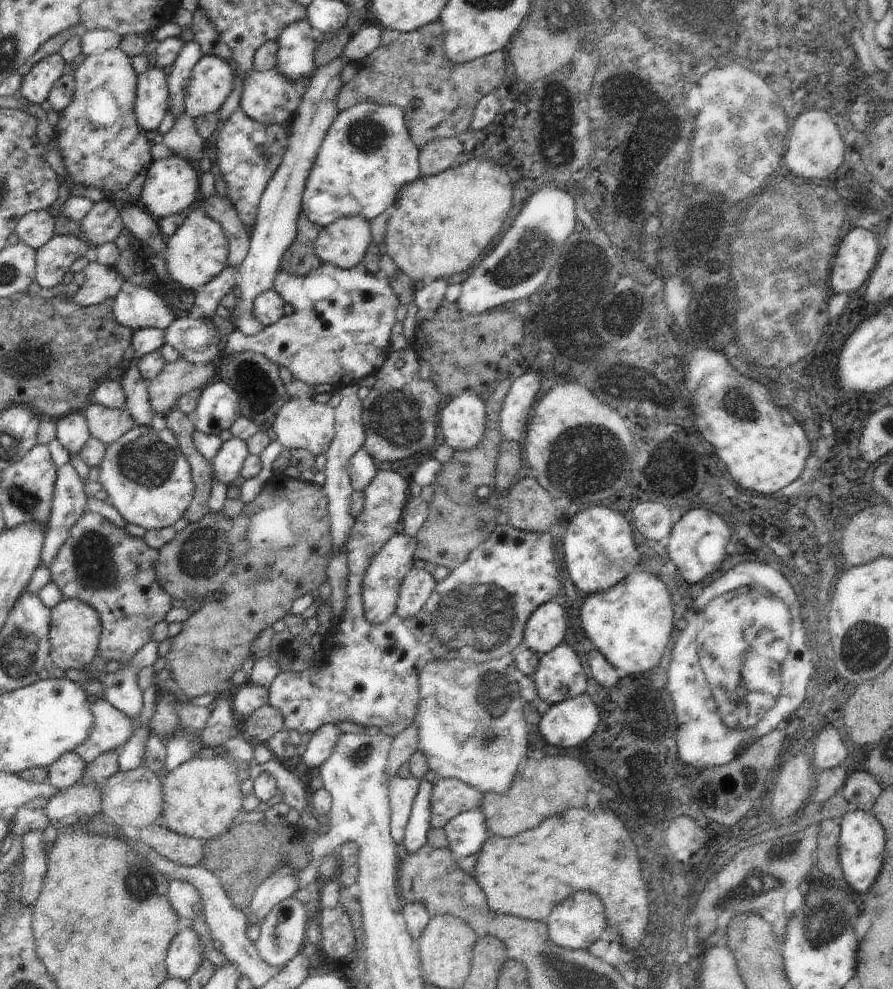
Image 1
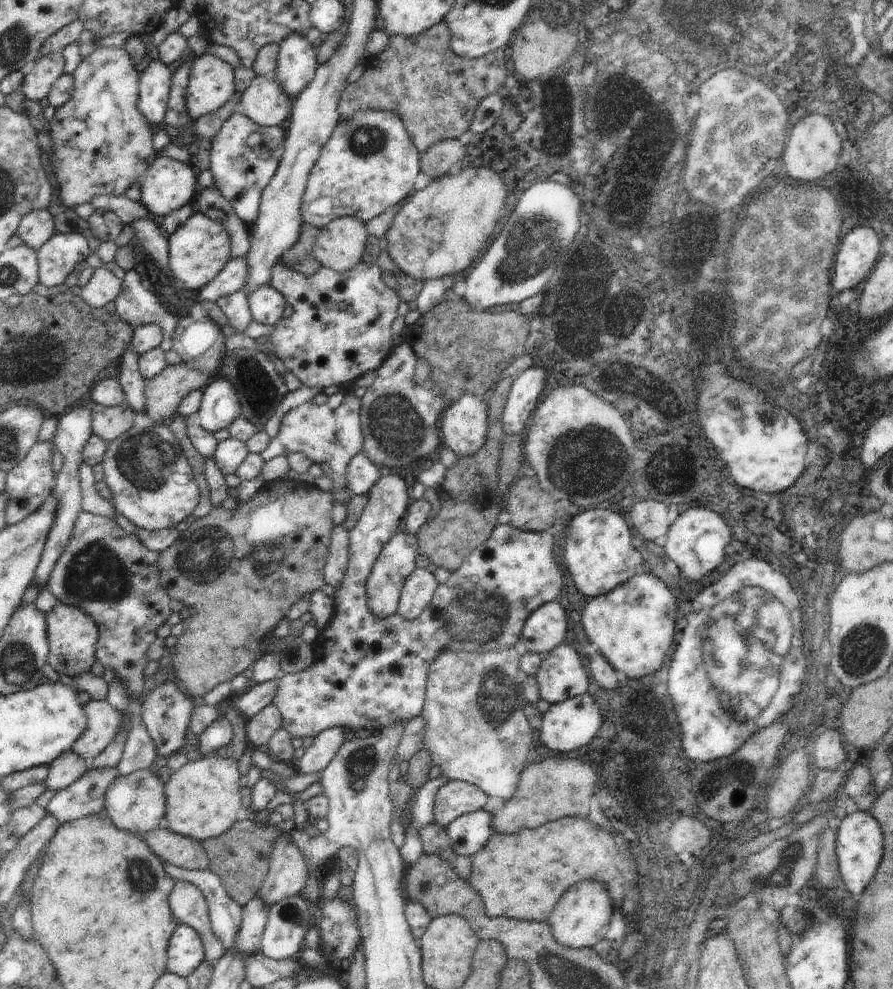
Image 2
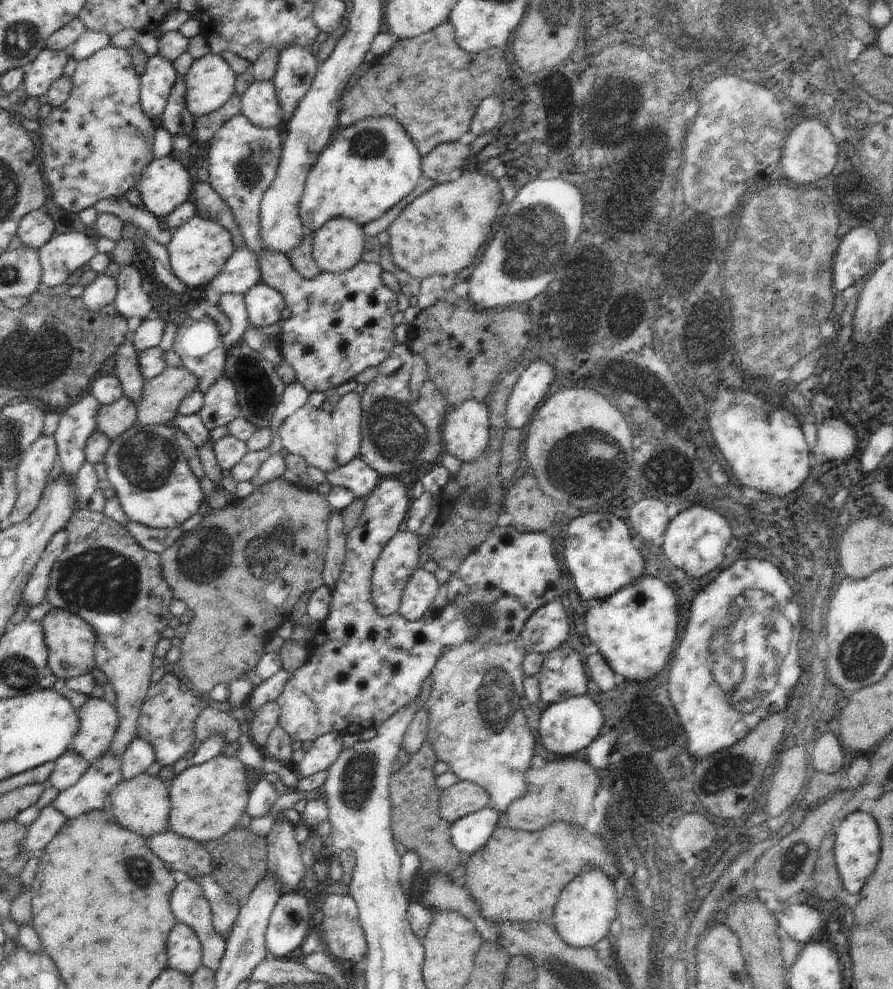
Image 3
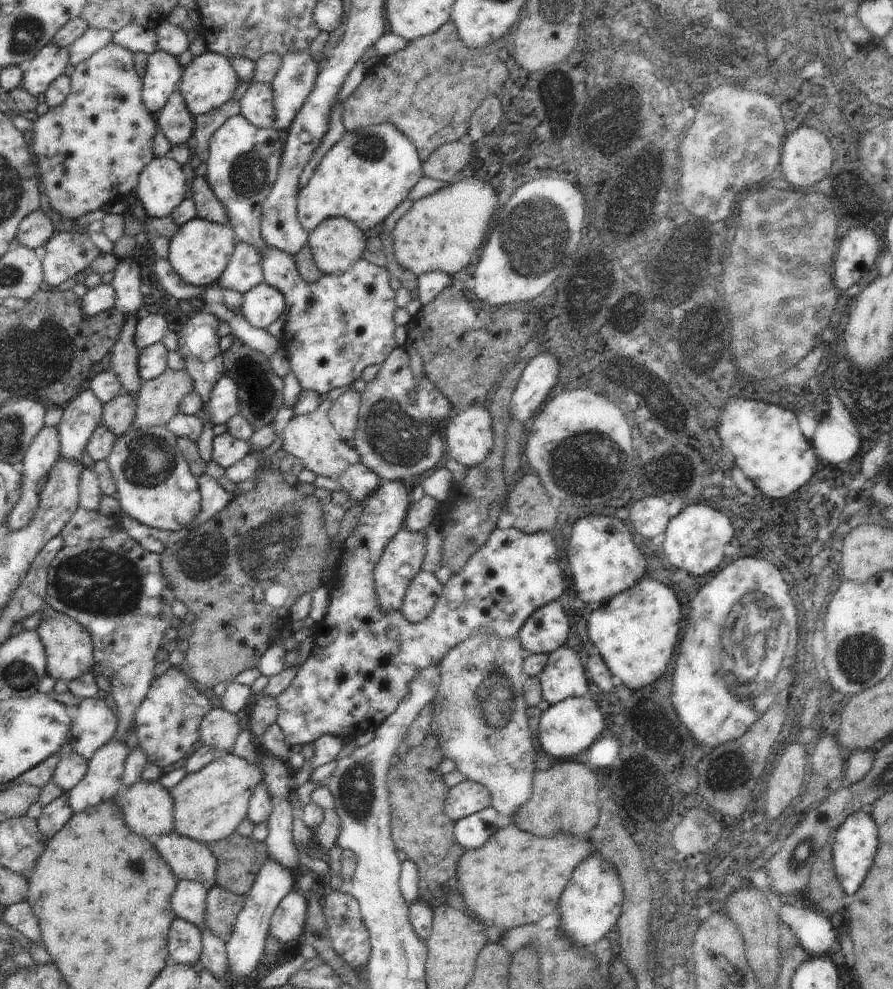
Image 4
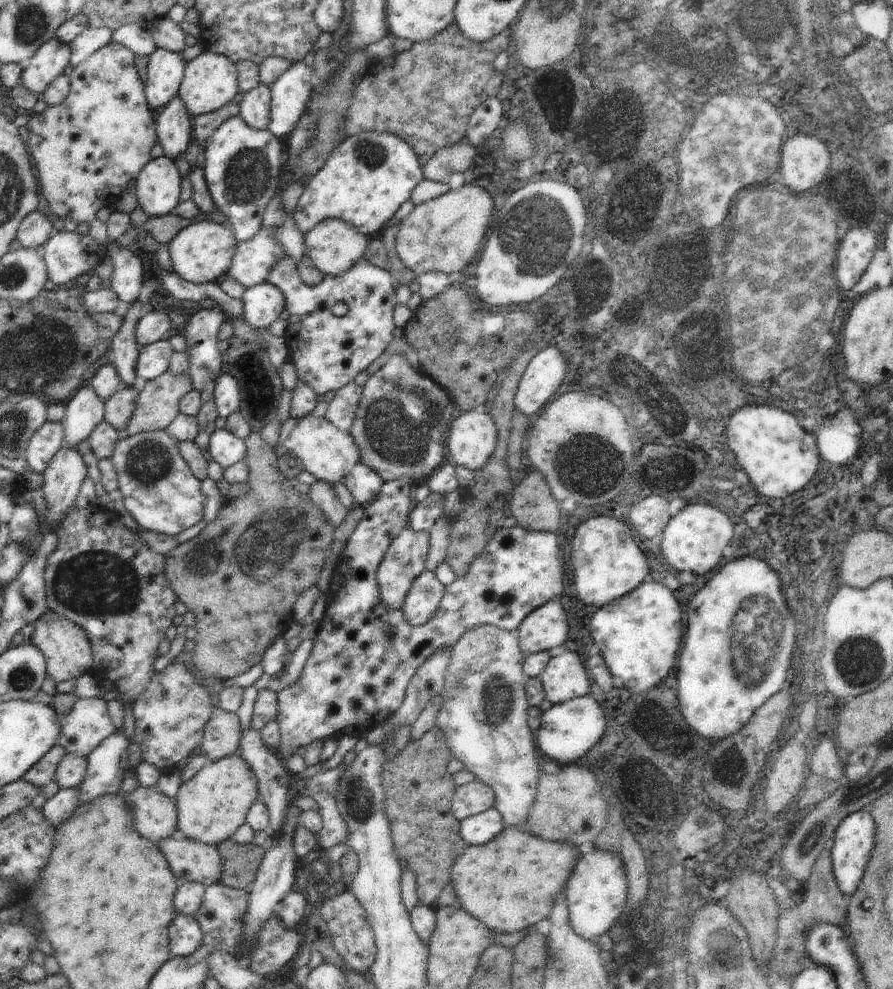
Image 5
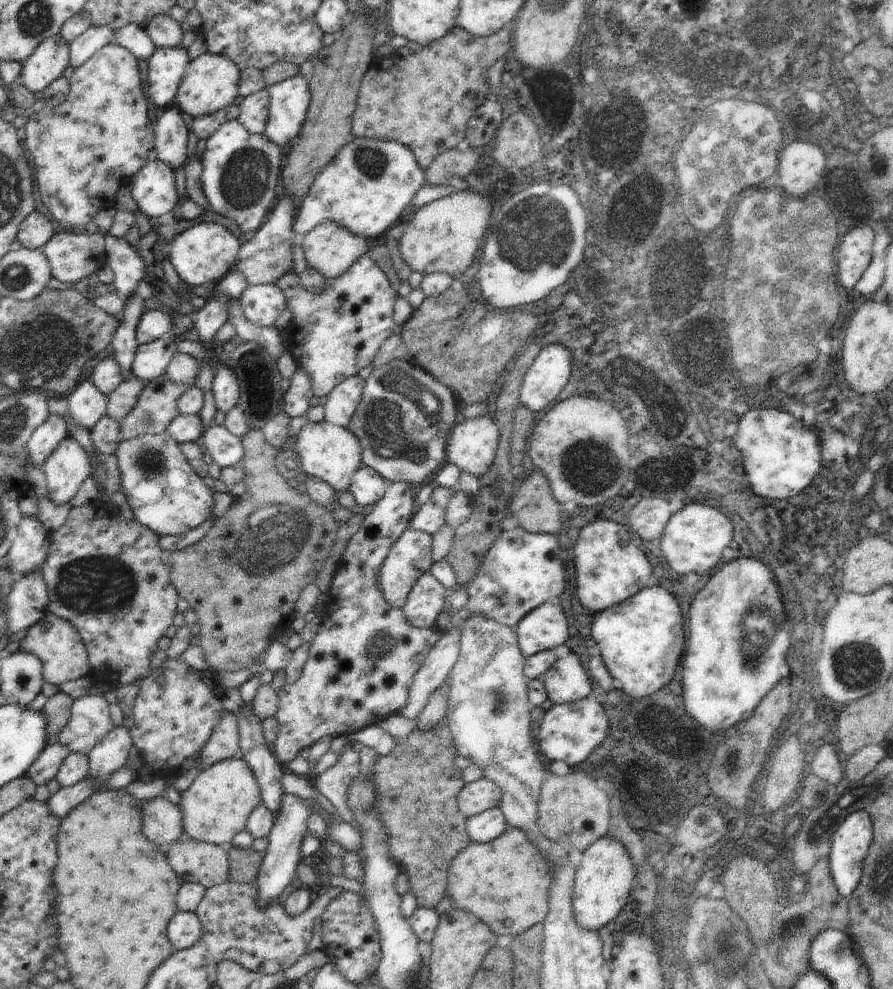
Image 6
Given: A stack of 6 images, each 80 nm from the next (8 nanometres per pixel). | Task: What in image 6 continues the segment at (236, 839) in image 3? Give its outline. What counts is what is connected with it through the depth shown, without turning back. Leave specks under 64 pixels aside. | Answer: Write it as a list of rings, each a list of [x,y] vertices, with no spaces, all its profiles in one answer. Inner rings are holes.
[[[252,847],[246,850],[234,848],[229,852],[228,881],[240,881],[250,883],[259,873],[265,851],[254,851]]]

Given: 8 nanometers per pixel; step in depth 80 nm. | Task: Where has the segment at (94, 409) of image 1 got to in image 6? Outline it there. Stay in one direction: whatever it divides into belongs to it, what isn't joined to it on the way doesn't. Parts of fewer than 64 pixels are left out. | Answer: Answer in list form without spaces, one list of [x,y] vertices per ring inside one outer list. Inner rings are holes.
[[[130,376],[120,383],[108,396],[107,415],[121,423],[134,408],[138,397],[144,390],[144,384],[136,376]]]

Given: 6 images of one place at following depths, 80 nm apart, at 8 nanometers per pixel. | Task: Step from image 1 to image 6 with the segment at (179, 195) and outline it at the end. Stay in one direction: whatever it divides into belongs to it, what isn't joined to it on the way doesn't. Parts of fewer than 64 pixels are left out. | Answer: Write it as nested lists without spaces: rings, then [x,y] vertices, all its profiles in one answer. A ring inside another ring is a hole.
[[[148,161],[135,174],[132,196],[139,212],[144,212],[150,219],[172,212],[178,203],[174,170],[165,162]]]

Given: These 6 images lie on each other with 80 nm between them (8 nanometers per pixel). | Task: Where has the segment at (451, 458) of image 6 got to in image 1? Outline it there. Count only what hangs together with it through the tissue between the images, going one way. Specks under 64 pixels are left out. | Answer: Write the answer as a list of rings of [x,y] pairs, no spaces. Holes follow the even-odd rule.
[[[472,389],[449,399],[438,414],[440,441],[455,451],[473,449],[481,440],[487,421],[487,403]]]

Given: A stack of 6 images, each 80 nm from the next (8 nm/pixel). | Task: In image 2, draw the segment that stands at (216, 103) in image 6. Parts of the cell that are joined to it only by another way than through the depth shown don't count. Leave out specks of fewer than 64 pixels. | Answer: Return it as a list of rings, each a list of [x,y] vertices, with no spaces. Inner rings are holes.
[[[211,52],[196,57],[191,66],[186,106],[194,122],[228,104],[236,95],[234,69]]]

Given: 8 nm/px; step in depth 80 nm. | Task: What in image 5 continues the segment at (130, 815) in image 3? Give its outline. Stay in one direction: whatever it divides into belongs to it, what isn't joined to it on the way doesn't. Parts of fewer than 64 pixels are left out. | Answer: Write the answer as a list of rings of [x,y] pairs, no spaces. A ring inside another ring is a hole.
[[[140,786],[132,794],[124,797],[134,813],[136,828],[138,828],[140,836],[156,842],[156,840],[164,840],[176,832],[178,811],[176,802],[169,796],[162,794],[156,788]]]

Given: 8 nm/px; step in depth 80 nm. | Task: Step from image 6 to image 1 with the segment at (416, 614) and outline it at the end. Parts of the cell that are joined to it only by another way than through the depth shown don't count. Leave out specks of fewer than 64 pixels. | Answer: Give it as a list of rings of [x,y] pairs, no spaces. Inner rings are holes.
[[[413,567],[402,582],[397,600],[396,614],[403,619],[411,619],[422,610],[422,607],[436,588],[437,582],[431,568]]]

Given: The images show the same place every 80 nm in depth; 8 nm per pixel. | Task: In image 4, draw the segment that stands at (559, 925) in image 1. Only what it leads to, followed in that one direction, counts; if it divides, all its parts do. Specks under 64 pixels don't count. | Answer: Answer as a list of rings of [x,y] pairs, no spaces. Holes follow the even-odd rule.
[[[598,852],[588,855],[575,869],[572,878],[566,884],[559,900],[560,927],[565,928],[565,933],[579,946],[592,948],[600,939],[604,938],[614,925],[617,924],[621,910],[623,909],[622,882],[618,871],[612,863],[609,863]]]

